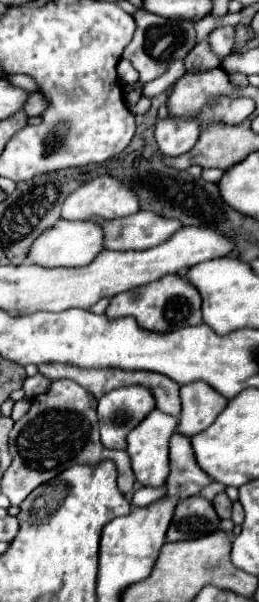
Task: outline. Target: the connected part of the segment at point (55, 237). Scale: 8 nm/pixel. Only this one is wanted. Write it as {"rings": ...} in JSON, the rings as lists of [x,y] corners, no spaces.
{"rings":[[[58,220],[50,230],[42,232],[36,238],[36,244],[32,244],[32,252],[28,252],[28,260],[32,264],[44,266],[44,268],[60,268],[60,266],[86,266],[96,258],[98,252],[102,252],[102,228],[94,222],[68,222]]]}

